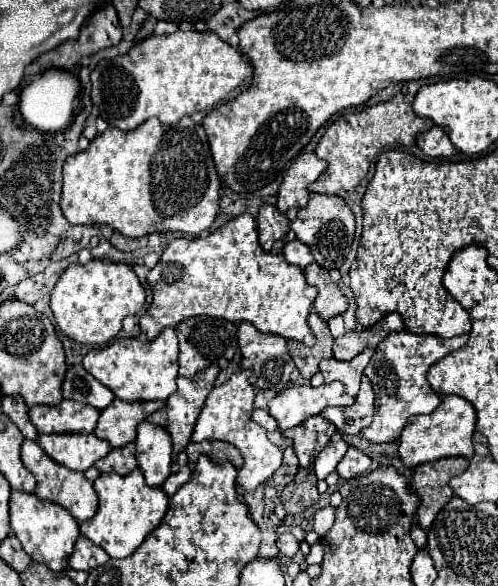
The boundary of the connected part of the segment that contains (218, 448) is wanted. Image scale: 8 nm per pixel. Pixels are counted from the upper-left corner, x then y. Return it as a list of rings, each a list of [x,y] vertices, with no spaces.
[[[206,440],[206,442],[200,442],[200,444],[192,442],[186,448],[186,454],[188,454],[188,460],[196,460],[200,454],[206,454],[214,464],[232,462],[236,466],[236,470],[240,470],[240,466],[244,462],[240,458],[240,452],[234,446],[228,446],[226,442],[220,442],[220,440]]]

